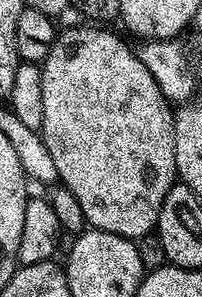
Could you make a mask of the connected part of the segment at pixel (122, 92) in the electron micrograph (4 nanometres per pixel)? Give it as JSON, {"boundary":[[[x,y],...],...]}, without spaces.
{"boundary":[[[91,27],[95,29],[67,29],[58,34],[53,43],[53,47],[49,51],[49,55],[41,63],[43,70],[43,78],[41,79],[41,103],[45,106],[45,119],[43,120],[43,127],[41,134],[45,147],[49,149],[49,154],[53,157],[54,166],[57,167],[58,180],[61,182],[62,188],[73,191],[74,197],[77,199],[77,203],[81,203],[81,211],[85,215],[87,225],[92,229],[100,229],[106,233],[112,233],[113,235],[121,235],[122,237],[129,237],[132,239],[138,239],[140,237],[146,237],[152,232],[159,224],[159,212],[161,211],[161,203],[165,203],[165,195],[171,189],[171,186],[176,184],[177,174],[175,171],[175,113],[173,112],[172,102],[168,101],[167,97],[161,91],[161,87],[157,83],[157,79],[153,79],[153,75],[147,67],[145,67],[143,60],[139,58],[138,52],[133,48],[130,49],[125,42],[121,41],[115,34],[107,31],[101,31],[99,27]]]}

